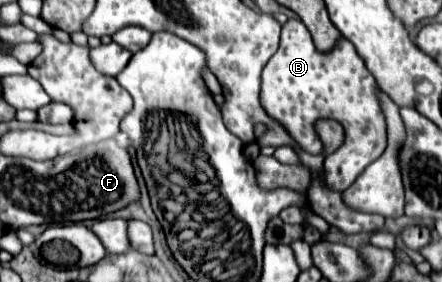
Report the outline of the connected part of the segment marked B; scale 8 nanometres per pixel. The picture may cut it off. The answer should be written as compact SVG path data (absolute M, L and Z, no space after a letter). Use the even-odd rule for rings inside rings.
M289 19L283 25L281 45L263 69L261 105L299 145L307 145L307 125L313 125L317 119L335 119L343 125L345 143L325 159L321 175L321 181L331 191L345 191L387 147L385 117L379 109L375 79L363 59L357 57L351 41L339 39L335 49L321 53L299 19Z

